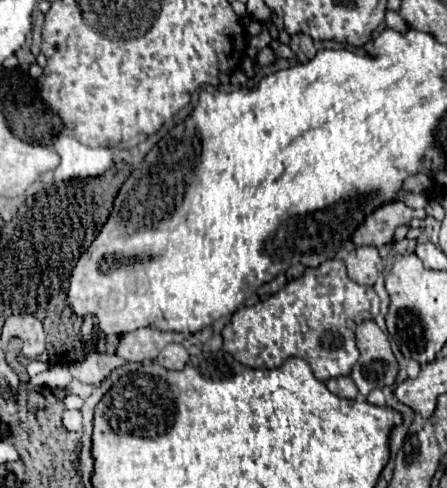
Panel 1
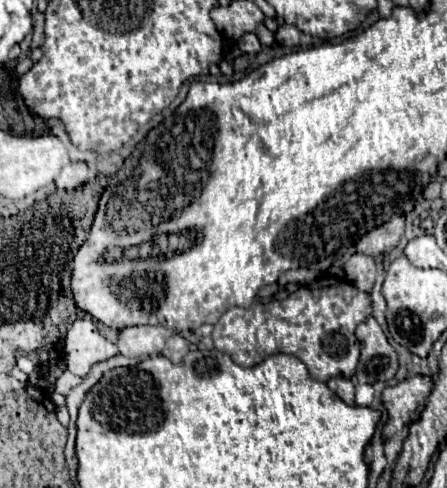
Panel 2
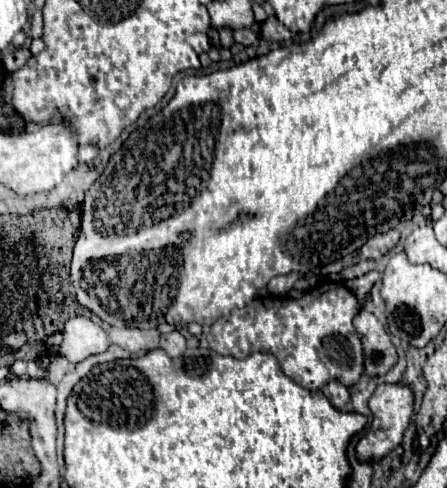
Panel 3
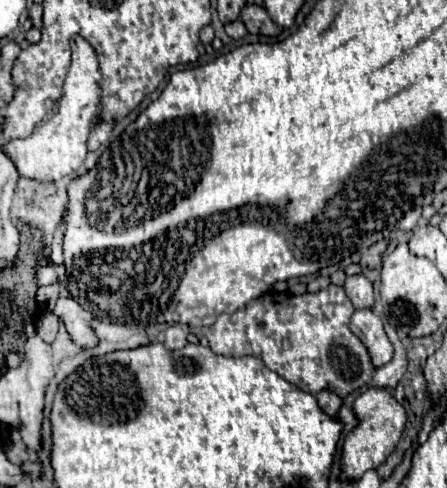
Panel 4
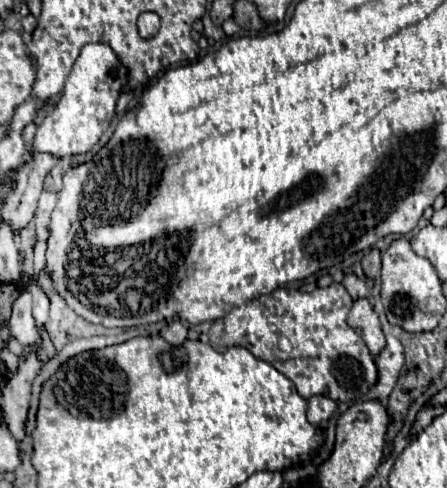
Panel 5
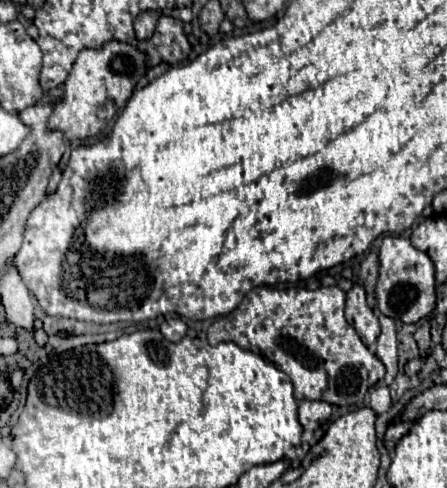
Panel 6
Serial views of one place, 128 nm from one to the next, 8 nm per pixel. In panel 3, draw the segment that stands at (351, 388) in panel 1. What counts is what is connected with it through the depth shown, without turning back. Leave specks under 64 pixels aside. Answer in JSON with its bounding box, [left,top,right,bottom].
[322,382,350,410]

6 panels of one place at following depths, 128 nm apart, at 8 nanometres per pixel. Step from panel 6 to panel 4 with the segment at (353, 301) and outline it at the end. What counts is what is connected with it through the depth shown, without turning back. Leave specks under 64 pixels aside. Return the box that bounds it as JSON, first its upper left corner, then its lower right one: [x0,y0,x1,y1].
[350,308,394,368]

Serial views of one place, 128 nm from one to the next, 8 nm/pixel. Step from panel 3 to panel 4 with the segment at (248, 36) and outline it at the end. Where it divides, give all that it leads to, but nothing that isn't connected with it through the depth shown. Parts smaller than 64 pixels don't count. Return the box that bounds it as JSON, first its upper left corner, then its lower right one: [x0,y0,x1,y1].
[224,20,246,40]

